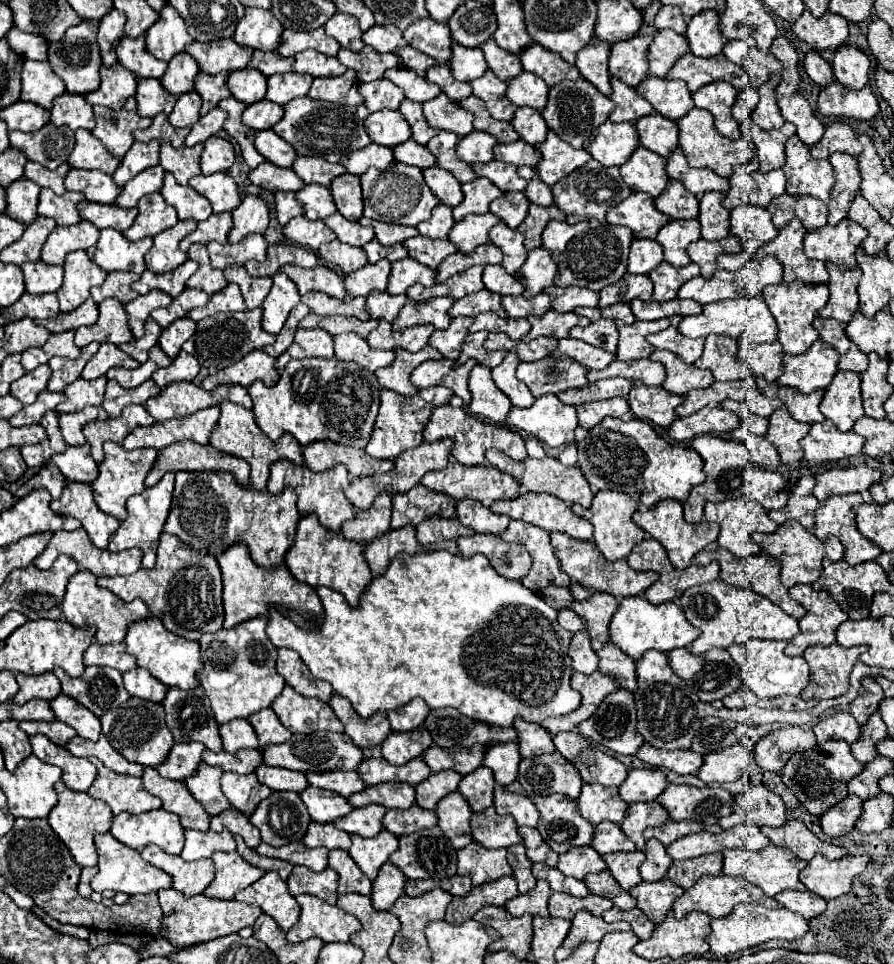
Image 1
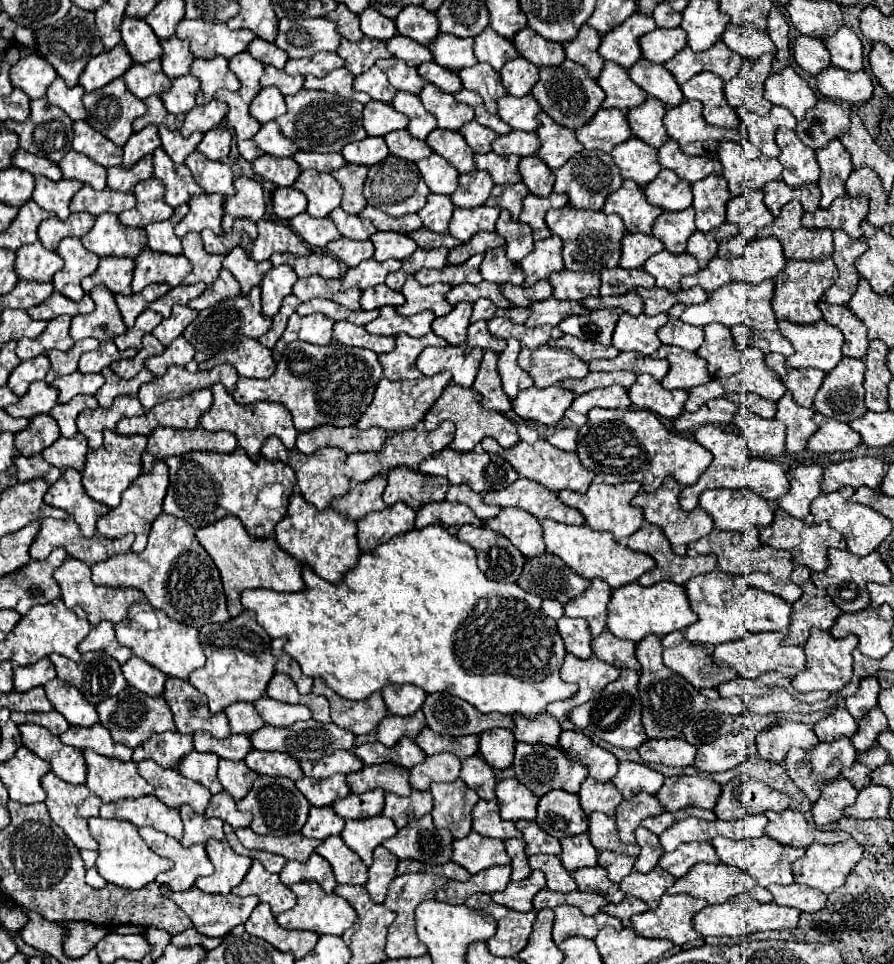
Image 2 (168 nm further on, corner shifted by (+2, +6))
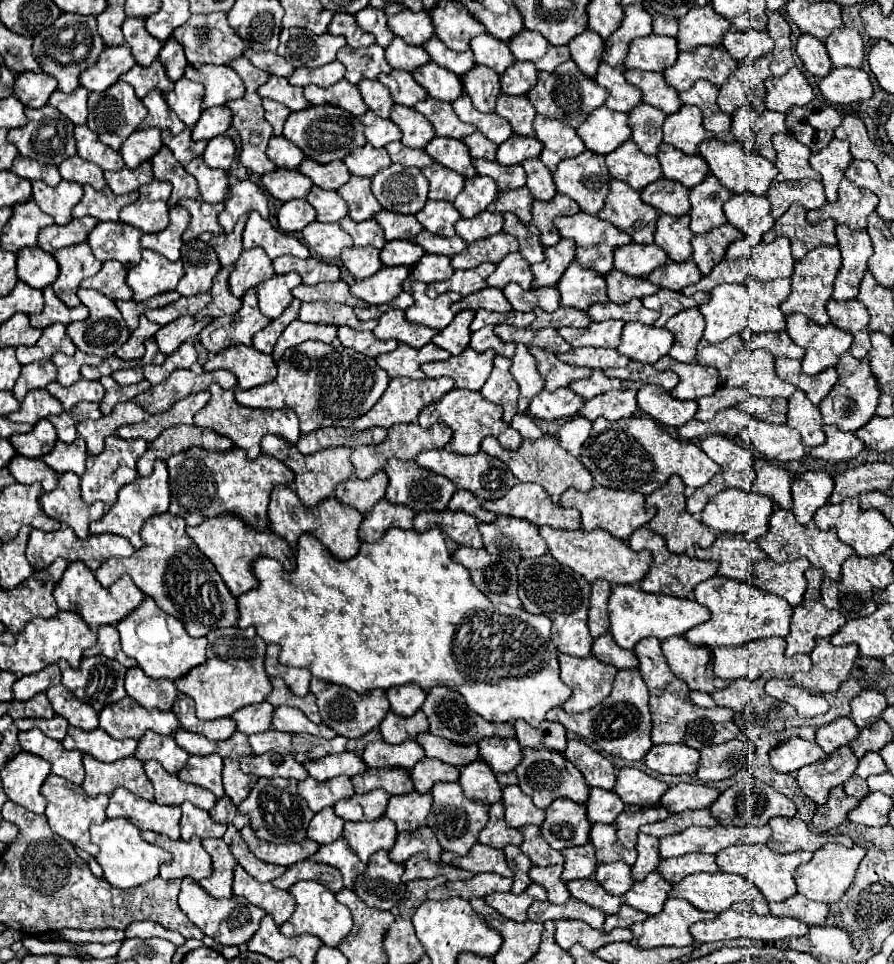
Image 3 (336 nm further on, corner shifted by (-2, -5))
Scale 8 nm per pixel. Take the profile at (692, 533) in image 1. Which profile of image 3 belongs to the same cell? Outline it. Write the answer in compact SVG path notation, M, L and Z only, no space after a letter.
M672 475L668 479L668 483L664 487L660 487L658 491L654 491L652 495L646 497L646 505L652 505L656 507L656 515L654 519L648 523L648 527L656 533L660 533L664 539L666 539L666 545L672 553L678 553L678 555L684 555L688 553L692 547L702 547L702 549L708 549L714 539L718 537L716 531L708 529L700 519L696 519L694 515L690 515L684 507L686 507L686 497L684 497L684 483L680 477Z

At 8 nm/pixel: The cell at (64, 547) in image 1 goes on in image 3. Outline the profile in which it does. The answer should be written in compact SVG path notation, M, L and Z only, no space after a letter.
M62 525L54 533L32 529L30 541L28 541L28 547L26 547L26 557L28 557L28 561L30 561L30 565L34 569L44 569L50 563L54 563L58 557L62 557L68 563L72 563L72 561L84 561L92 571L96 571L98 565L102 565L106 559L110 559L110 557L130 557L132 553L134 553L134 547L130 545L130 541L126 537L90 535L88 539L78 539L76 533L68 525Z

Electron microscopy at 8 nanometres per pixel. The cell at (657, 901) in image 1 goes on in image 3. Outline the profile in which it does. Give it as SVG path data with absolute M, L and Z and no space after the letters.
M654 871L644 881L636 881L632 889L622 897L622 901L638 911L656 915L662 911L662 905L668 899L670 891L672 891L672 885L664 881L664 877L660 877L658 871Z

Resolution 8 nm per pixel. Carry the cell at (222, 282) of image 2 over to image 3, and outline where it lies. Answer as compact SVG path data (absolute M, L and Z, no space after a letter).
M222 267L220 273L214 277L214 285L212 285L212 303L208 307L204 307L202 311L196 313L196 319L204 319L204 317L222 317L222 315L232 315L242 307L242 301L238 297L232 297L232 291L228 289L228 275L232 271L230 267Z

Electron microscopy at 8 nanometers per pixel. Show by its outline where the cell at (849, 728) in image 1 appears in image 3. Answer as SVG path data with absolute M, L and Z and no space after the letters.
M836 719L816 731L816 743L826 751L826 755L834 753L842 745L850 745L856 737L860 737L860 729L852 719Z

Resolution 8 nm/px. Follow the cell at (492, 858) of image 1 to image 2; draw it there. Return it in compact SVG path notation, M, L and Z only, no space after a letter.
M470 832L468 838L452 842L452 862L464 866L470 874L476 874L496 864L510 864L510 858L502 840Z

